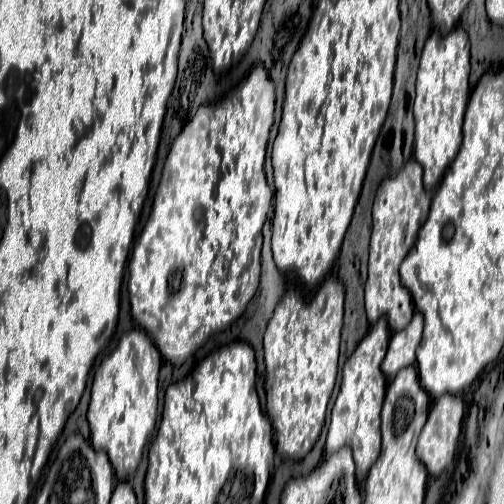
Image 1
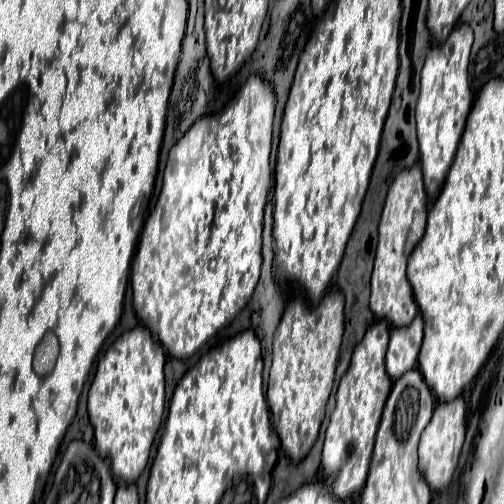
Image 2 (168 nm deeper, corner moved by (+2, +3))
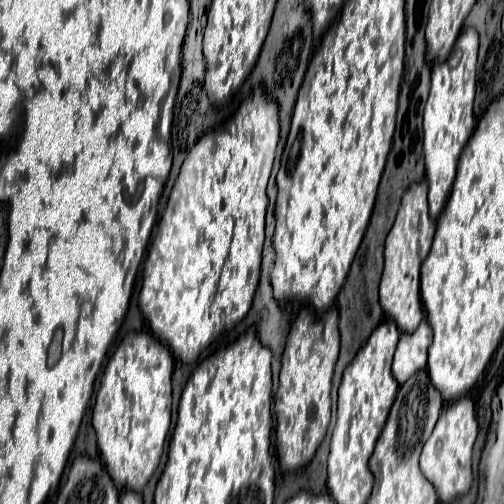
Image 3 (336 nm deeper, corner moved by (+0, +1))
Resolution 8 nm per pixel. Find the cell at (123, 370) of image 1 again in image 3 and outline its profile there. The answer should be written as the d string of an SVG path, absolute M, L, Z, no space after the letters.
M131 332L107 362L93 408L97 446L117 488L141 492L159 466L171 426L171 370L169 348L149 332Z

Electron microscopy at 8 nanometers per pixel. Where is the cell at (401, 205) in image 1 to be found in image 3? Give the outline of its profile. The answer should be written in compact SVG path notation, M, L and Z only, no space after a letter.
M421 180L405 190L383 252L385 268L379 284L379 302L383 312L397 322L401 332L415 332L423 318L423 306L419 298L419 266L431 248L433 232L435 224L427 212L427 182Z

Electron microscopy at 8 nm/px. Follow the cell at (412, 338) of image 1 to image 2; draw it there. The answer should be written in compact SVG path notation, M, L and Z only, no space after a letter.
M417 314L411 326L393 328L387 350L387 374L397 380L409 368L417 366L417 354L423 340L423 318Z

